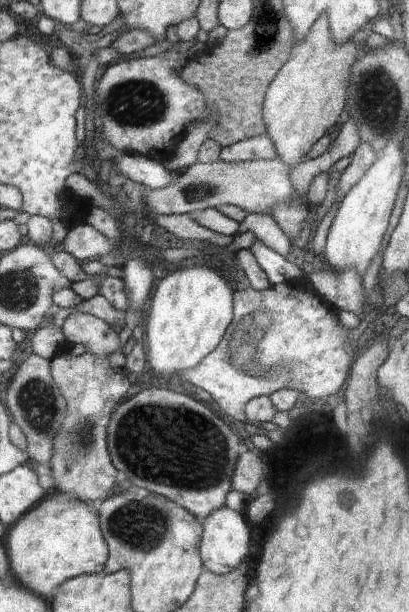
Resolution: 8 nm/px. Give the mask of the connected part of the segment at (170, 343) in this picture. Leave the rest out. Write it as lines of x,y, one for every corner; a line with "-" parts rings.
196,266
172,274
164,274
153,293
150,316
144,330
148,342
146,359
154,375
172,381
172,378
178,378
178,374
182,371
196,368
201,360
220,344
233,317
233,291
216,272
212,272
206,266

